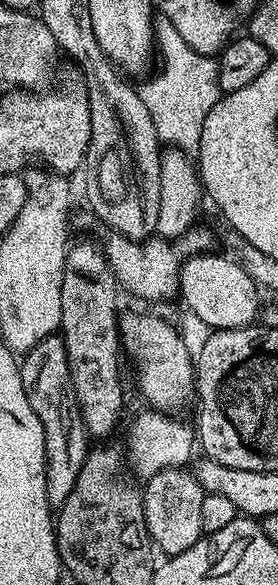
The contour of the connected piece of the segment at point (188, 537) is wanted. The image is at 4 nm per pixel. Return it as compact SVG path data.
M163 468L158 474L154 474L143 485L144 497L144 521L148 527L148 537L157 549L164 551L165 557L182 554L182 550L190 550L194 542L198 542L205 535L202 530L202 498L206 495L204 487L196 481L195 475L184 468Z

